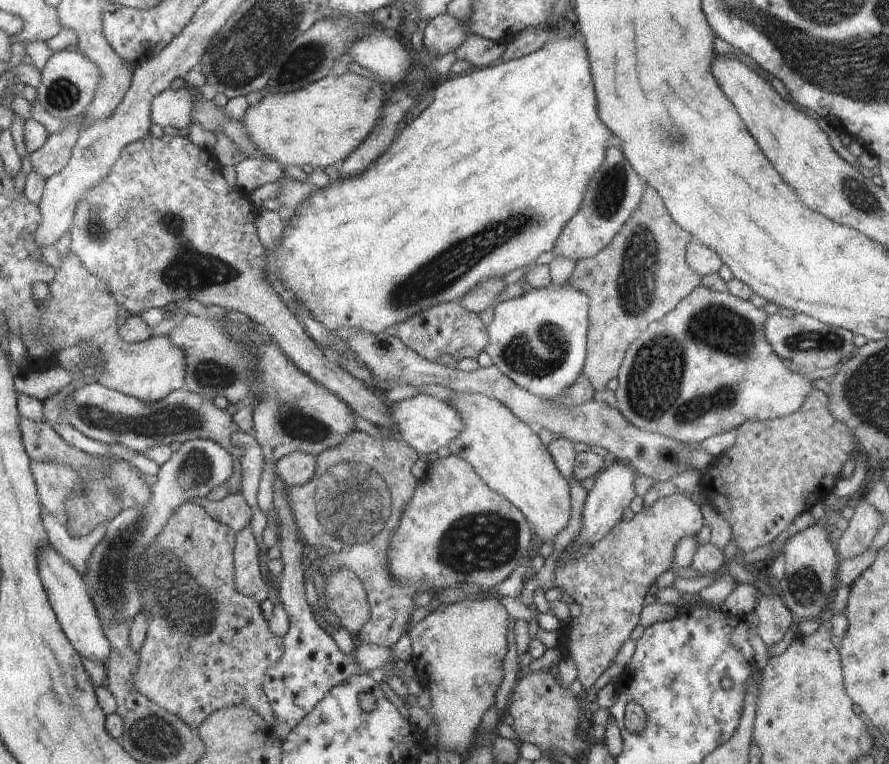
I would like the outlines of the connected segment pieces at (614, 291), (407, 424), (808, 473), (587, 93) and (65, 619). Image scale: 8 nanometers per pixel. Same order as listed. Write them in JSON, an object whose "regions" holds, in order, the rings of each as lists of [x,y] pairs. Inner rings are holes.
{"regions":[[[[648,185],[640,206],[632,212],[630,220],[624,224],[624,228],[614,236],[614,240],[606,246],[602,252],[591,258],[582,258],[576,261],[576,268],[568,284],[576,290],[584,292],[588,296],[589,330],[587,334],[586,364],[582,373],[588,376],[594,390],[605,390],[607,384],[613,378],[617,378],[628,350],[628,346],[640,338],[640,334],[651,326],[656,320],[660,320],[664,314],[674,310],[676,306],[688,294],[691,294],[701,284],[700,274],[696,274],[688,262],[686,262],[686,250],[688,244],[696,239],[686,230],[683,230],[670,217],[662,198]]],[[[420,394],[413,398],[402,400],[388,410],[390,426],[379,426],[377,440],[398,440],[414,448],[419,456],[437,452],[440,448],[454,442],[458,434],[464,430],[464,424],[458,412],[448,404],[430,394]]],[[[823,389],[812,390],[812,392],[806,396],[802,408],[796,413],[761,422],[744,422],[744,424],[738,426],[737,431],[738,436],[734,445],[730,446],[724,454],[720,454],[720,456],[716,458],[716,463],[712,464],[706,472],[702,472],[705,480],[702,480],[704,488],[701,490],[701,494],[706,494],[706,498],[708,498],[708,502],[711,503],[712,507],[732,526],[732,540],[734,540],[734,544],[736,544],[736,548],[740,554],[746,554],[746,552],[752,552],[752,550],[758,546],[770,544],[770,542],[774,541],[775,538],[793,523],[797,516],[811,511],[816,502],[828,498],[828,493],[833,490],[835,483],[840,479],[842,467],[850,458],[853,458],[852,452],[860,450],[856,439],[848,431],[848,428],[843,423],[838,422],[838,420],[830,414],[830,410],[828,410],[828,396]]],[[[558,36],[536,52],[521,58],[504,62],[499,66],[488,66],[487,69],[480,68],[466,76],[446,80],[434,90],[434,102],[423,113],[417,113],[413,120],[408,122],[407,128],[402,128],[399,138],[394,140],[386,150],[386,154],[376,158],[368,166],[367,171],[360,172],[358,178],[356,176],[342,178],[325,188],[317,189],[314,194],[310,194],[310,198],[306,198],[306,202],[296,206],[292,220],[284,221],[284,232],[282,232],[284,236],[276,242],[276,252],[265,254],[266,278],[282,294],[285,291],[281,287],[286,286],[300,302],[300,306],[312,312],[312,316],[318,318],[318,322],[324,324],[330,332],[336,333],[340,328],[356,328],[368,334],[379,334],[412,318],[414,314],[420,314],[430,306],[458,301],[466,292],[474,290],[480,282],[488,278],[505,276],[516,268],[524,268],[524,266],[528,268],[534,264],[540,254],[554,249],[560,232],[580,210],[592,176],[604,164],[606,150],[616,140],[614,134],[596,116],[590,76],[592,76],[590,58],[584,42],[576,38]]],[[[52,547],[44,548],[38,554],[38,570],[40,570],[40,580],[42,580],[44,590],[48,594],[50,605],[72,647],[82,657],[91,661],[105,663],[108,660],[108,656],[110,656],[110,642],[106,638],[102,620],[98,616],[98,610],[96,610],[96,606],[94,606],[94,602],[90,598],[83,578],[68,562],[64,562]]]]}

